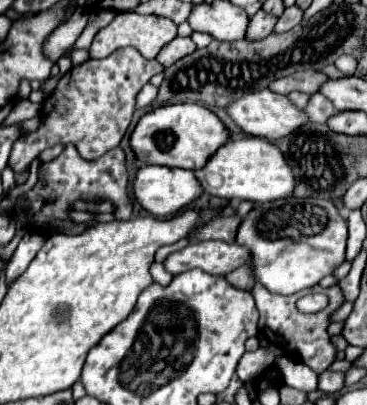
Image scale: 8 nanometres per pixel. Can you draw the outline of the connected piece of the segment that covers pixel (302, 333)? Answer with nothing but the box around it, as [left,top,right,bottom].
[252,283,344,373]

